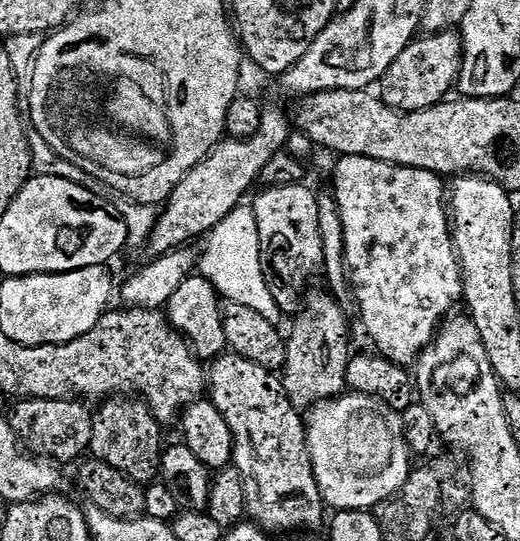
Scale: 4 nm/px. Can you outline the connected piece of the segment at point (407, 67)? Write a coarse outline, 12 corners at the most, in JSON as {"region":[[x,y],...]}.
{"region":[[419,35],[383,74],[397,112],[441,104],[455,91],[462,38]]}

